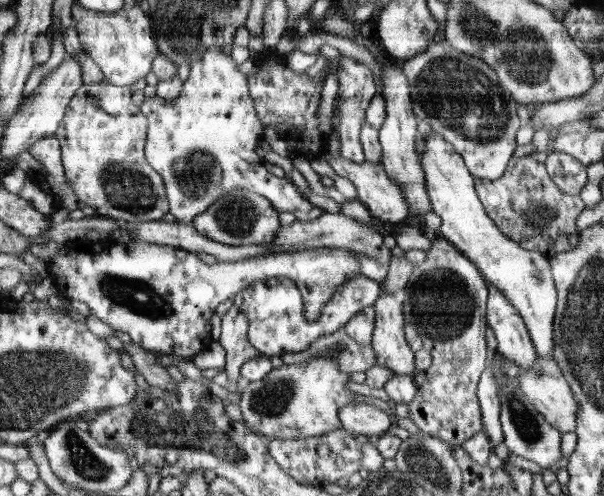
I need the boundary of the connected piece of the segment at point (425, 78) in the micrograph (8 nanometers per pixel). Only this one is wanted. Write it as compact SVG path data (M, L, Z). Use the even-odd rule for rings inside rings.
M447 40L442 43L432 44L428 51L416 55L410 60L401 62L404 69L404 76L408 79L408 86L411 89L412 110L418 117L418 121L426 121L438 132L444 140L447 140L460 155L464 163L471 170L476 178L489 179L494 181L506 173L510 165L510 157L516 149L516 131L520 127L520 119L516 115L516 101L510 99L498 83L496 72L482 60L476 57L458 52Z

